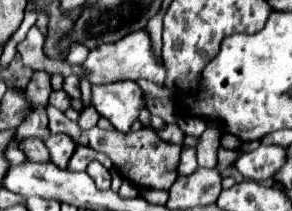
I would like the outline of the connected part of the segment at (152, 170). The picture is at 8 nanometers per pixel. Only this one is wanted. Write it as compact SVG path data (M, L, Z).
M52 106L48 108L48 128L52 134L68 134L68 136L72 136L72 140L76 144L90 146L98 152L104 152L112 160L112 164L116 166L120 176L124 180L128 180L132 186L136 186L138 190L144 190L144 188L168 190L170 184L174 184L174 180L176 180L176 166L180 160L182 146L162 142L152 128L142 128L138 132L128 132L128 134L114 132L114 130L100 130L98 126L94 126L90 130L82 130L76 122L68 120L64 116L64 112L60 112L58 108L52 108Z

